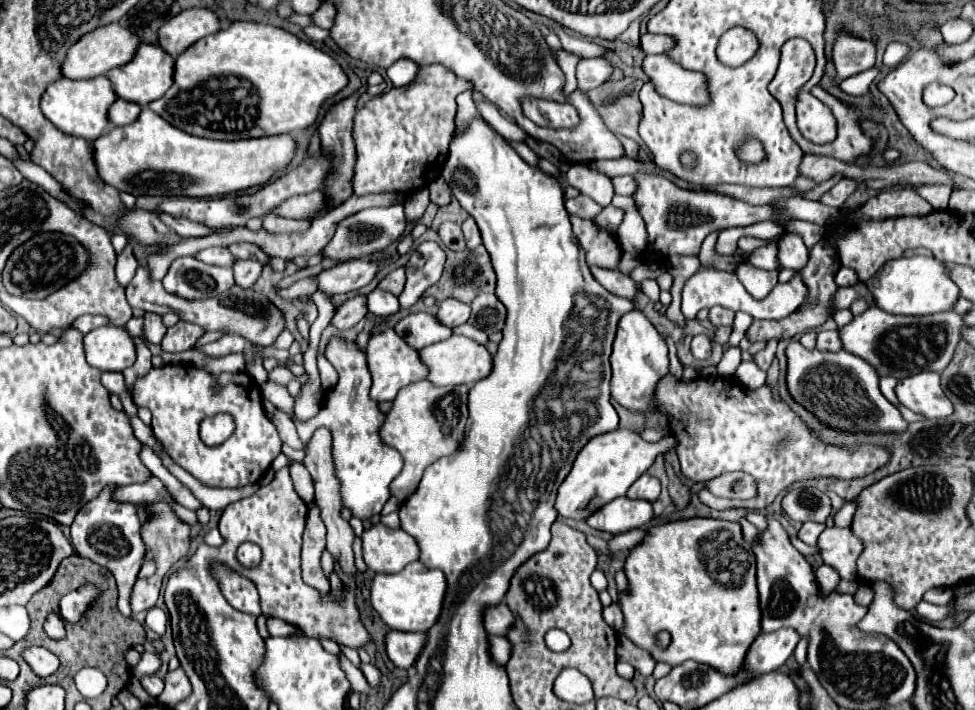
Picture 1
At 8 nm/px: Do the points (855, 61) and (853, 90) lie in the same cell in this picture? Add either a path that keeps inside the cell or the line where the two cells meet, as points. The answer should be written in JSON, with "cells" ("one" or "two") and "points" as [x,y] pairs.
{"cells":"two","points":[[838,82],[844,81],[846,80],[846,78],[851,78],[856,74],[861,74],[862,72],[865,72],[866,70],[875,67]]}

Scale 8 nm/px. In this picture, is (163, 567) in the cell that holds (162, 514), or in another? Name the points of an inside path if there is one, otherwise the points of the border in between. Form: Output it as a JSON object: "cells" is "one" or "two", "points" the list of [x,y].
{"cells":"one","points":[[164,540]]}

